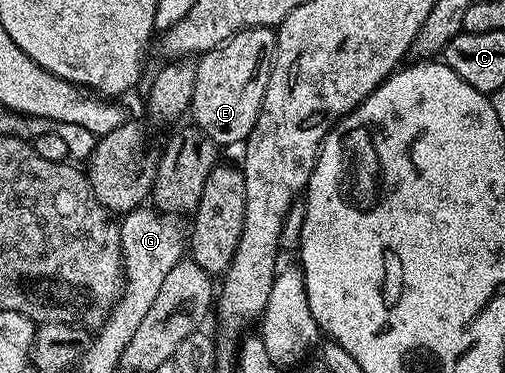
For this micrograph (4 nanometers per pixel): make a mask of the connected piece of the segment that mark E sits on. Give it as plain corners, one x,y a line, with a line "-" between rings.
244,28
196,61
192,123
217,145
240,145
248,140
261,113
261,103
269,81
269,66
276,49
277,33
273,28

